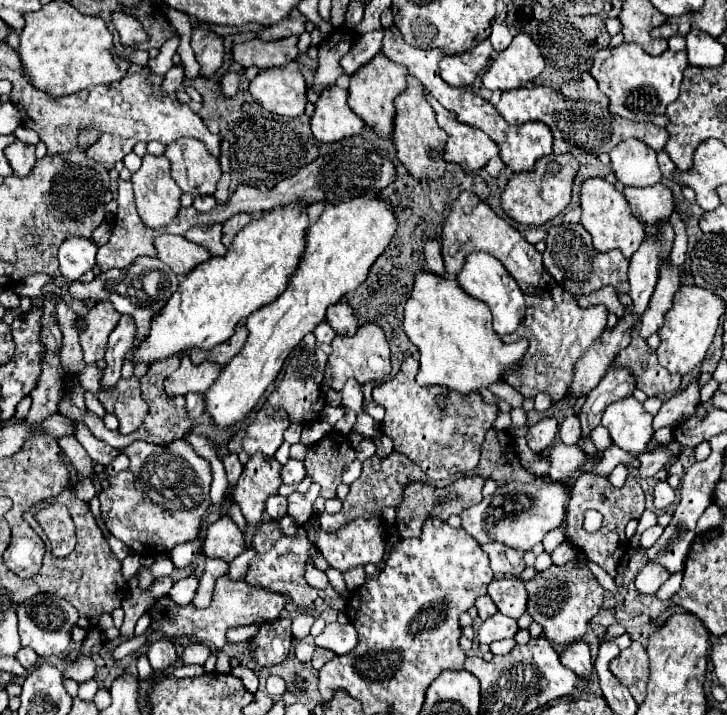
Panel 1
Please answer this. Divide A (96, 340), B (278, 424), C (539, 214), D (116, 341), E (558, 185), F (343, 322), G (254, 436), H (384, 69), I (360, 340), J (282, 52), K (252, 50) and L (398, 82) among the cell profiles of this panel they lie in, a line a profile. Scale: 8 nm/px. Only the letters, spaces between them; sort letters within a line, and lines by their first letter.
A
B G
C E
D
F
H L
I
J K

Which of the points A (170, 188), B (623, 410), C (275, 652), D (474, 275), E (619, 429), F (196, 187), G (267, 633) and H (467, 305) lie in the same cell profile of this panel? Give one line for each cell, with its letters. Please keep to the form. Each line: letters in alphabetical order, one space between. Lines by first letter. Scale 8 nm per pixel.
A
B E
C G
D
F
H

